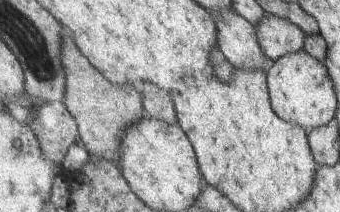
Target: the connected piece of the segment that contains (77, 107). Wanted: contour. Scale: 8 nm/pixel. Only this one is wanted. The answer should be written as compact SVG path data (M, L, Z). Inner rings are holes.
M63 38L63 65L67 72L67 91L63 103L78 123L79 144L88 154L102 156L118 164L126 128L146 116L142 92L136 92L129 83L121 85L109 81L84 56L75 39Z

